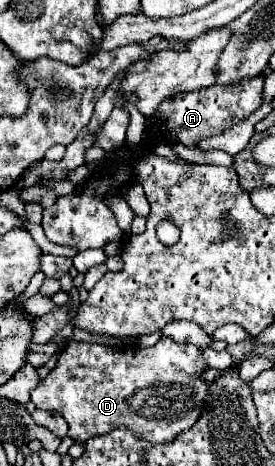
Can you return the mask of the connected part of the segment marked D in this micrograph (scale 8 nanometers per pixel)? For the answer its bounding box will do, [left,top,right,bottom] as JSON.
[32,337,208,443]

